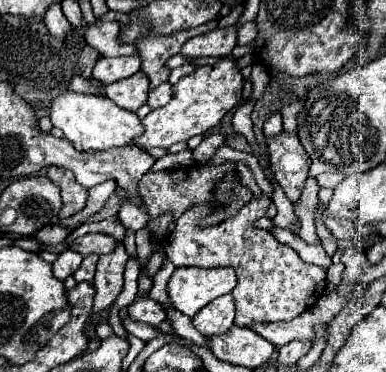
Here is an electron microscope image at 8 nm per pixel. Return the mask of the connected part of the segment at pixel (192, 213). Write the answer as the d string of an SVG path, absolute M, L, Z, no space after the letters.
M229 172L223 176L215 188L213 198L209 202L191 206L175 224L175 232L167 240L165 254L175 266L199 266L199 268L215 268L215 266L231 266L237 272L237 286L233 288L233 298L237 306L235 324L241 328L251 328L259 322L287 322L301 316L307 308L325 294L327 280L325 270L315 264L307 264L299 258L299 254L281 244L269 230L255 228L255 222L263 218L273 204L273 198L267 194L253 196L235 216L223 220L221 224L201 226L201 220L213 214L219 206L231 204L237 196L237 186L241 184L239 172Z

